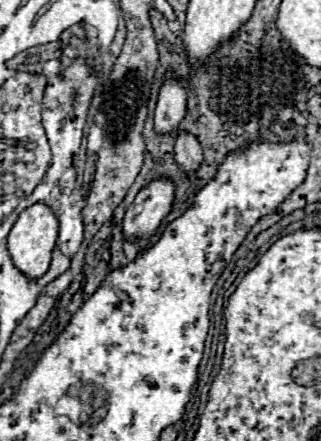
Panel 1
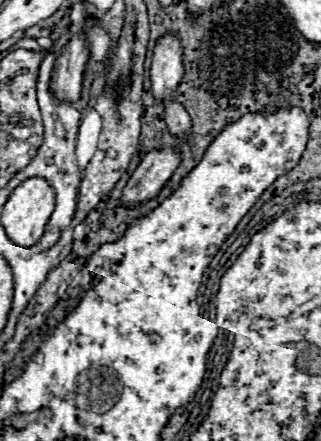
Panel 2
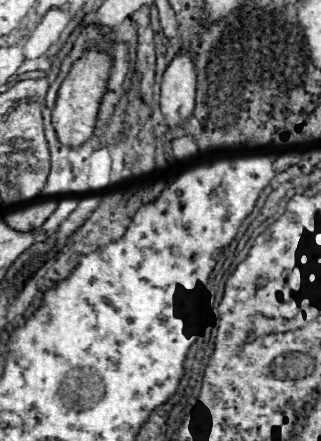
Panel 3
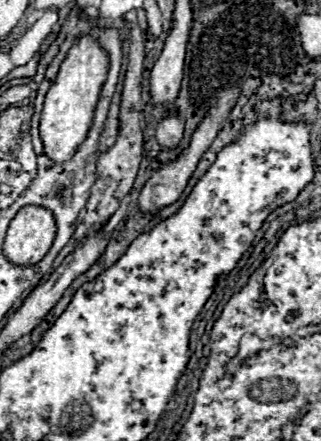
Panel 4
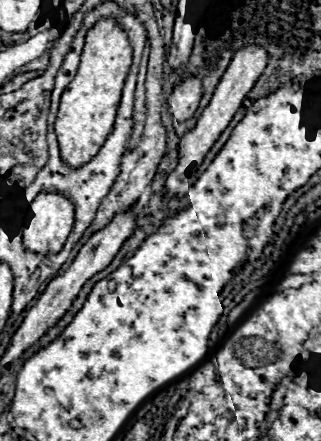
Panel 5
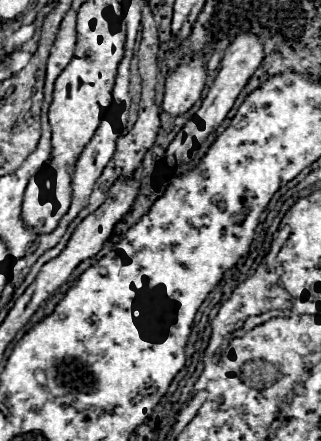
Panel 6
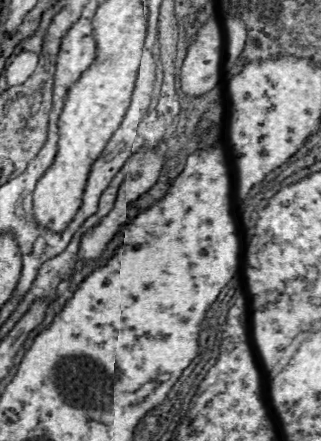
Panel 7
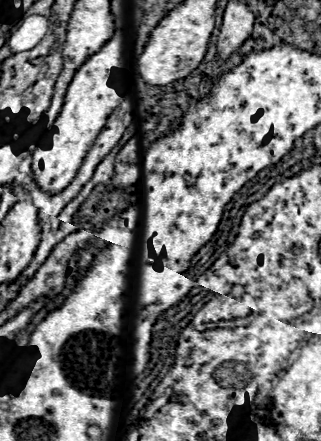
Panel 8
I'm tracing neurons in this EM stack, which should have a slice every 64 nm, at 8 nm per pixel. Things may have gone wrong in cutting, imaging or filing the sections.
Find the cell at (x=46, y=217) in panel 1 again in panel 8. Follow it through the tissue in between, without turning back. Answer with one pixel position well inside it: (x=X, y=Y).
(x=99, y=88)

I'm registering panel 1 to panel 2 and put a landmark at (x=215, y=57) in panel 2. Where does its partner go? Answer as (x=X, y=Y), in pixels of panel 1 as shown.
(x=219, y=75)

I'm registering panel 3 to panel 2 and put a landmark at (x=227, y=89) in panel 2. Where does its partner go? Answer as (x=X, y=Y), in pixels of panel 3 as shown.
(x=239, y=131)

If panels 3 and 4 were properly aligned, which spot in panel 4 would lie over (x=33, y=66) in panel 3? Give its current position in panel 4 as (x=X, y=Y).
(x=21, y=74)

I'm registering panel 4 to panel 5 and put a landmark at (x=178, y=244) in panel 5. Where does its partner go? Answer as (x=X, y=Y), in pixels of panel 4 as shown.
(x=161, y=246)

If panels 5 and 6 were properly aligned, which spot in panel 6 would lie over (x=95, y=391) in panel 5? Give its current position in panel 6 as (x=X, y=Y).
(x=85, y=373)

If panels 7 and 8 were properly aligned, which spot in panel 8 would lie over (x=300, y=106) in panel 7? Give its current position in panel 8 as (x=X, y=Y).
(x=302, y=107)

